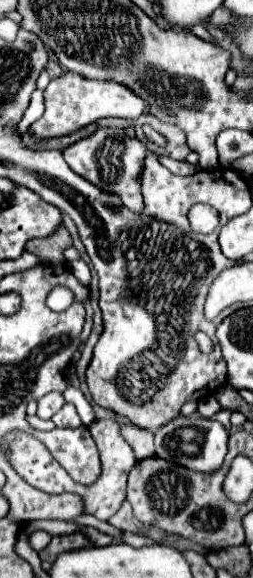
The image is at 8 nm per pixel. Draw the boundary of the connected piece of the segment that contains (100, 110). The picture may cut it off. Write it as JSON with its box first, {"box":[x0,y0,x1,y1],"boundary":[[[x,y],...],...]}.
{"box":[30,72,146,140],"boundary":[[[64,72],[62,76],[50,80],[48,88],[44,90],[44,98],[46,98],[46,112],[38,122],[30,126],[30,132],[36,140],[70,134],[98,118],[106,116],[138,118],[142,112],[146,112],[144,100],[134,92],[130,92],[130,88],[126,88],[124,84],[118,84],[114,80],[90,80],[78,76],[76,72]]]}

